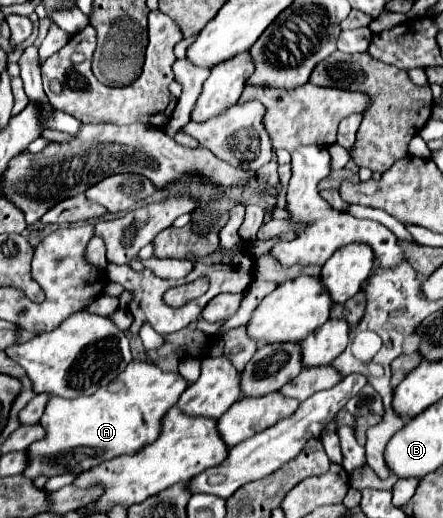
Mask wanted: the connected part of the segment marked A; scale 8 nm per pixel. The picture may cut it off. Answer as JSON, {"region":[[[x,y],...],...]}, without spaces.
{"region":[[[133,360],[121,374],[111,384],[97,390],[91,396],[81,396],[77,400],[65,400],[53,396],[45,412],[41,416],[41,426],[45,428],[45,438],[39,442],[33,442],[27,448],[27,470],[23,470],[23,476],[29,480],[35,480],[39,476],[57,476],[57,474],[79,474],[83,470],[89,470],[113,456],[121,454],[135,454],[147,444],[151,444],[159,432],[161,432],[161,418],[163,414],[175,406],[183,390],[187,388],[187,382],[183,380],[181,374],[171,374],[171,372],[161,372],[155,364]]]}

